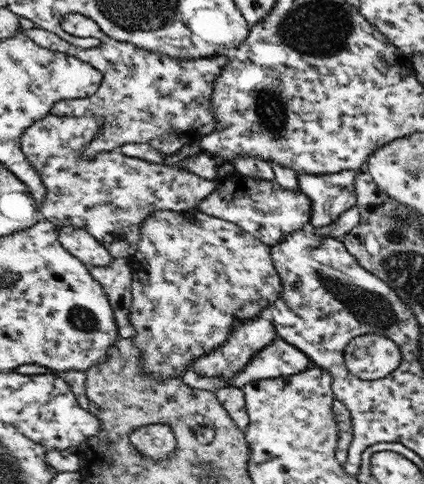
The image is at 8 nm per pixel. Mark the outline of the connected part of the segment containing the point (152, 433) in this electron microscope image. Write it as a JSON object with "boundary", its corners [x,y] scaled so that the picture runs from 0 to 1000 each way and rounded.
{"boundary":[[[387,876],[335,880],[311,895],[309,909],[323,944],[347,948],[392,948],[417,924],[406,884]]]}

